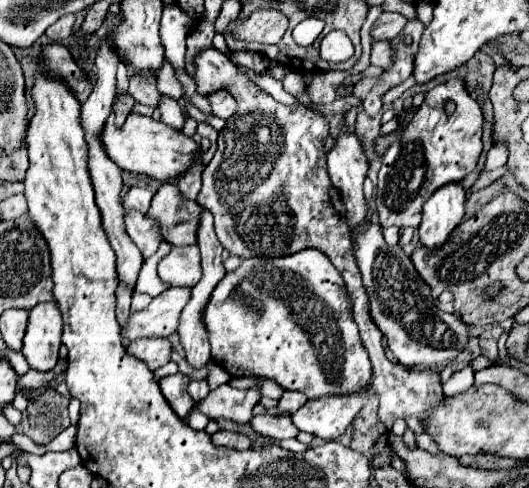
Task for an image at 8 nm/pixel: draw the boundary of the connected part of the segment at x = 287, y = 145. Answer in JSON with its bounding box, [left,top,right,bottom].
[196,49,442,429]

